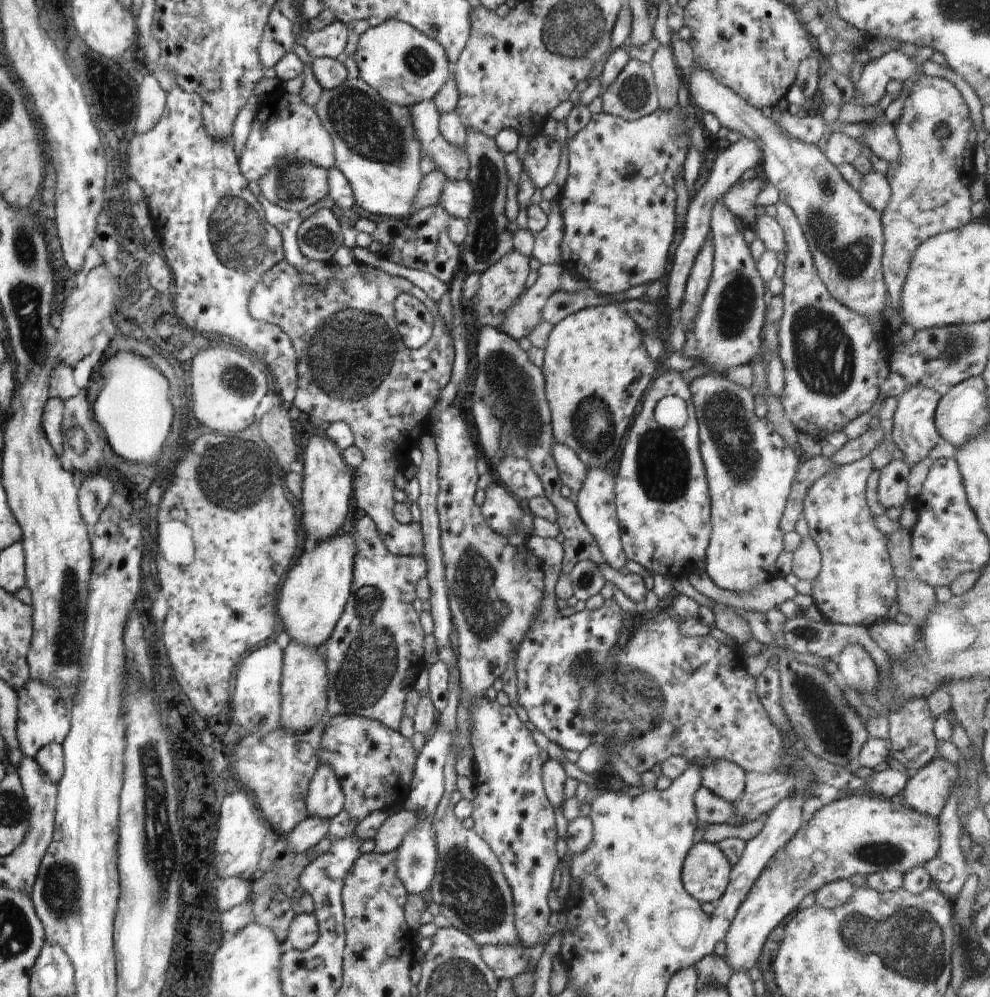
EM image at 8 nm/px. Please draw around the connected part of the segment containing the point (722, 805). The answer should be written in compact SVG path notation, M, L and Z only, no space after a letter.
M700 787L694 797L694 806L700 825L736 825L736 809L732 803L717 797L706 787Z

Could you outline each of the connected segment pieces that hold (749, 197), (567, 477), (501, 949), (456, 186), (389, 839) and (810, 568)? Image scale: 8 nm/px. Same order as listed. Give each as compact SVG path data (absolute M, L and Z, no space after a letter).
M754 178L735 184L723 196L723 205L734 215L753 228L760 209L754 206L756 196L762 192L762 181Z
M554 442L553 457L556 461L561 481L571 492L579 492L587 477L588 467L578 458L578 455L566 445Z
M484 945L480 956L499 981L512 979L524 972L529 959L526 949L510 945Z
M447 179L443 184L439 204L450 216L466 220L473 209L473 202L473 190L466 179L463 181Z
M402 809L389 815L380 825L378 832L373 836L375 853L391 853L401 845L403 836L415 825L414 811Z
M810 535L801 538L801 543L793 552L792 574L799 580L813 581L821 569L821 554Z

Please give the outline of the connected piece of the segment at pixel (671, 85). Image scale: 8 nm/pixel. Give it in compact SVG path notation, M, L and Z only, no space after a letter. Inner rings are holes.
M659 45L649 65L655 78L659 107L662 110L670 110L674 105L678 105L678 88L681 85L680 70L671 47Z

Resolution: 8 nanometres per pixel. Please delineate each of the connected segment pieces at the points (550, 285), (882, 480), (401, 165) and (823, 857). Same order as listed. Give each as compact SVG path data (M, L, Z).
M545 264L538 270L537 281L524 291L521 296L521 300L515 305L512 305L505 313L504 320L501 326L498 328L500 331L504 331L509 334L513 339L517 341L522 337L527 337L531 330L542 322L542 309L546 304L546 301L553 292L558 291L561 288L561 276L564 273L566 266L563 264Z
M892 459L884 468L880 469L875 492L876 499L885 510L909 505L907 478L910 469L908 462L900 459Z
M348 76L342 81L342 84L331 89L323 89L314 108L322 126L332 139L335 154L334 167L348 179L355 204L372 214L412 219L412 201L418 192L423 175L420 172L422 151L414 136L409 107L386 102L360 76Z
M872 794L846 796L824 805L817 813L804 822L804 826L781 847L769 865L760 873L748 896L738 908L725 936L725 961L732 973L747 973L754 968L770 932L798 908L798 904L807 894L814 894L821 886L829 882L849 879L852 875L865 877L880 871L896 871L903 875L911 868L924 865L932 860L939 851L939 822L934 817L919 813L906 805L895 803Z

